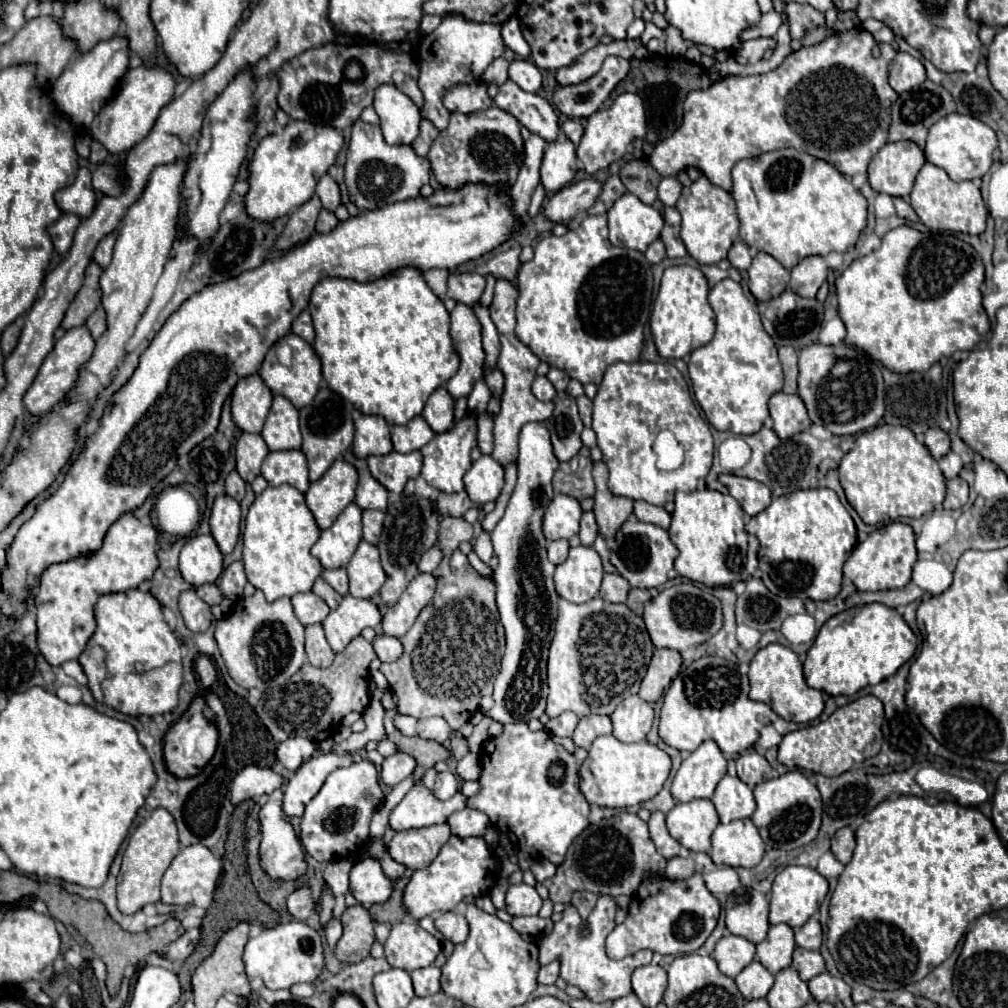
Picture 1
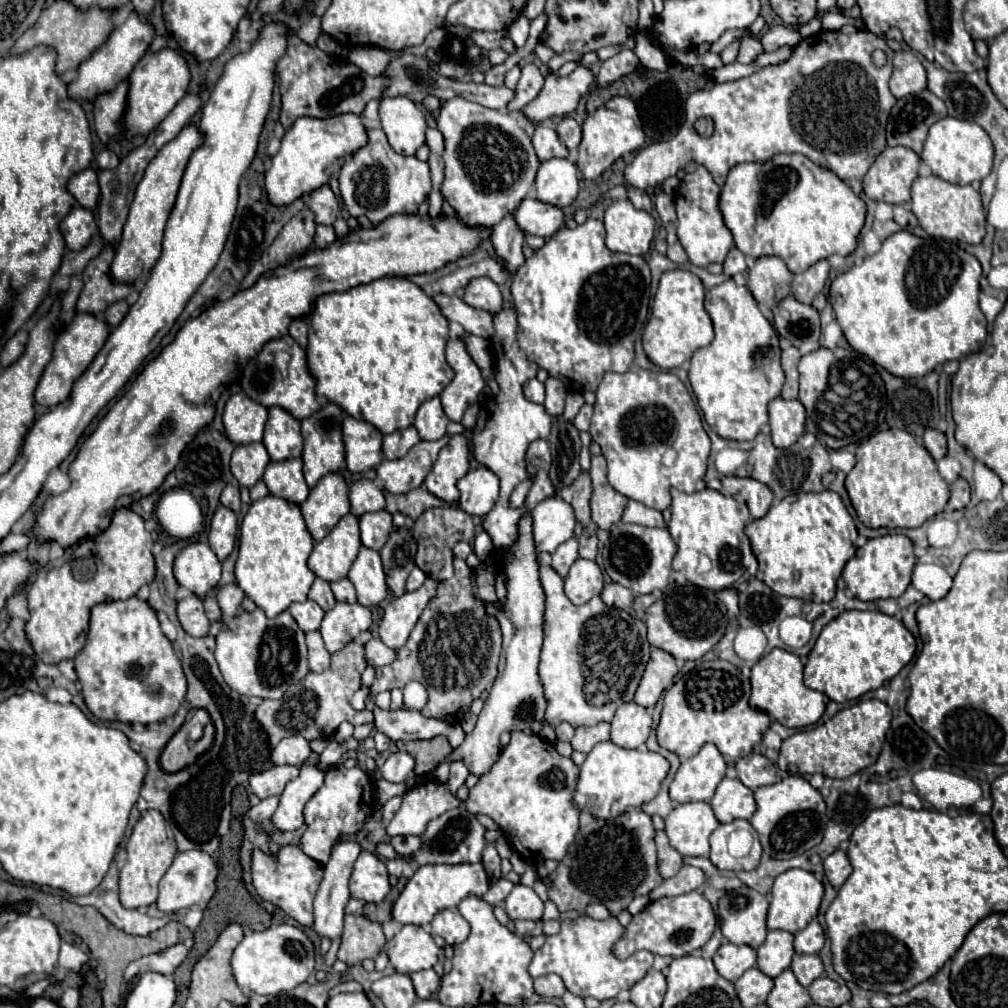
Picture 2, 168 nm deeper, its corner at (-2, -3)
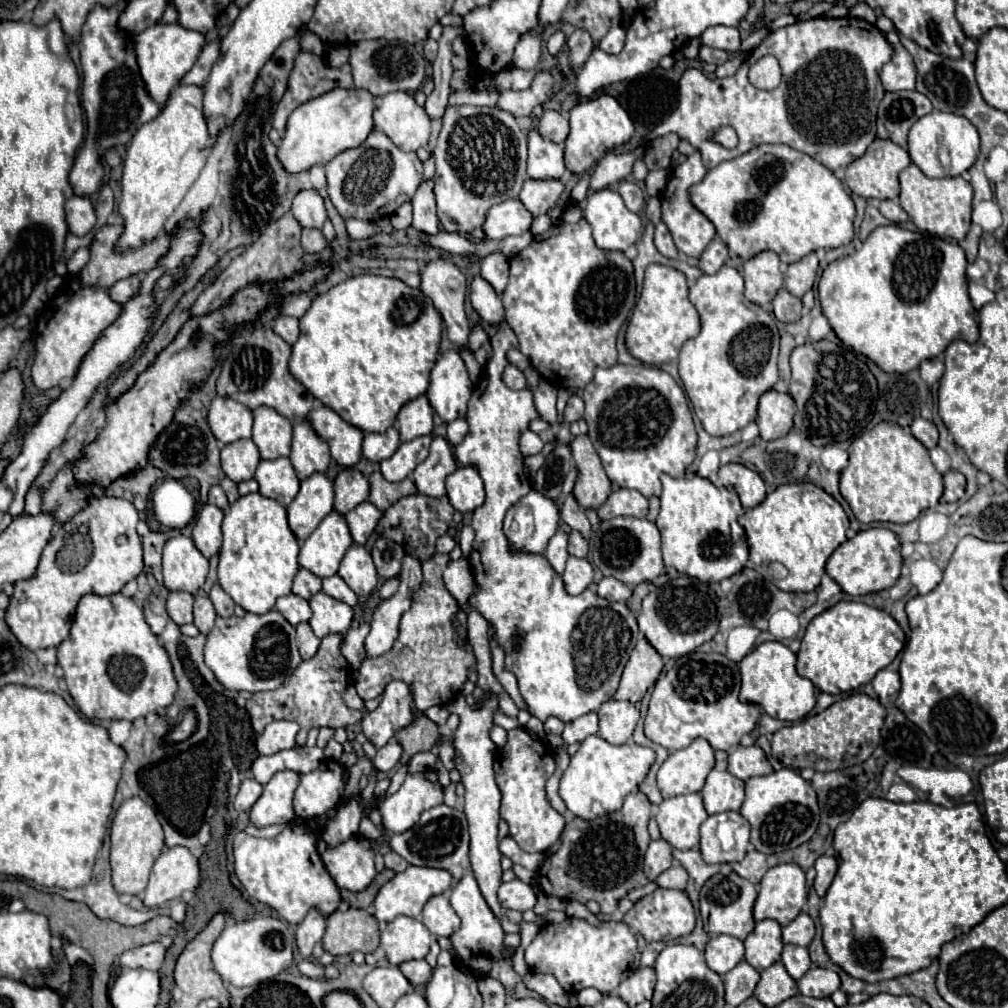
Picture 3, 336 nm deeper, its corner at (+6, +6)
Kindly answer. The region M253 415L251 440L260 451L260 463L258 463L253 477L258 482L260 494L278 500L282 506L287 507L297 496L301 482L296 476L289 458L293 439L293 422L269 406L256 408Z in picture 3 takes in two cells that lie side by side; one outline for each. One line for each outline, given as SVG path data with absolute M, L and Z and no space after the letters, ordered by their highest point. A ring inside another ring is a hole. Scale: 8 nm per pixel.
M260 406L253 411L252 437L260 451L260 459L289 457L293 439L293 422L274 408Z
M289 457L260 459L253 477L258 482L260 494L278 500L284 507L297 496L301 482Z

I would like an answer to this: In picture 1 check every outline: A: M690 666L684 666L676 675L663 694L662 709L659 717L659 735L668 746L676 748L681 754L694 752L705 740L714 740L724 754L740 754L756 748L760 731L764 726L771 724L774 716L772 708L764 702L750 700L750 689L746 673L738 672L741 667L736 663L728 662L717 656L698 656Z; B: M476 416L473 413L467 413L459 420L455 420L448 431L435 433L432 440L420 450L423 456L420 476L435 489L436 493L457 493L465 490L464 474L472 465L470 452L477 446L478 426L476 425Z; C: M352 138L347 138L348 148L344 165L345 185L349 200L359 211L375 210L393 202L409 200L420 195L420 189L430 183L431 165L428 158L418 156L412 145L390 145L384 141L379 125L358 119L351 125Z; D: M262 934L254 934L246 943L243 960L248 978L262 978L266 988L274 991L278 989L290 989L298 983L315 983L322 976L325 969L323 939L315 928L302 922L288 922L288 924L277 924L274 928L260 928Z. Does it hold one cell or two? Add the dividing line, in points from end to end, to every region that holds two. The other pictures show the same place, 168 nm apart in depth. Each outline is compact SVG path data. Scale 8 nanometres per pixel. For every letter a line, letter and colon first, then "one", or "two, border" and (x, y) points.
A: one
B: one
C: one
D: one

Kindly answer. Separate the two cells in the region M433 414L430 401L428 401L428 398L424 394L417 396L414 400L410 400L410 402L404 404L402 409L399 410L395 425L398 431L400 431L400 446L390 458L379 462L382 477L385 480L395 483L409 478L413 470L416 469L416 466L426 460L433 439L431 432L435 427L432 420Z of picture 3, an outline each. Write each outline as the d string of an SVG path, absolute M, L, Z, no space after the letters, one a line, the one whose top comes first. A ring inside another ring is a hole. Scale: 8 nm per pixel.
M424 394L404 404L395 421L398 431L400 431L401 442L431 435L432 429L435 427L432 420L433 414L430 401Z
M425 435L401 442L390 458L379 462L382 477L393 483L411 477L416 466L426 460L432 439L432 435Z

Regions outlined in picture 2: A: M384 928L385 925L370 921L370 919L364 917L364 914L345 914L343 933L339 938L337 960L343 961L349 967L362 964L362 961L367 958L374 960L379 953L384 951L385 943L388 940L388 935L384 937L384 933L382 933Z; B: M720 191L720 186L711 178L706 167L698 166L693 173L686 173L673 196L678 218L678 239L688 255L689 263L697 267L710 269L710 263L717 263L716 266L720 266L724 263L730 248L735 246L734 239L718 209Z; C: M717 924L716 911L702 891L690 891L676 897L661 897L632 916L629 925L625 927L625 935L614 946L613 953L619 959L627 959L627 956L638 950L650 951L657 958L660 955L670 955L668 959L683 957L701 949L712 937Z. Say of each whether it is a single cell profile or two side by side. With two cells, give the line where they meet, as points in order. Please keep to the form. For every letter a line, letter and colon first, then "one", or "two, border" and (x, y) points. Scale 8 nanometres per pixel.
A: one
B: one
C: one

